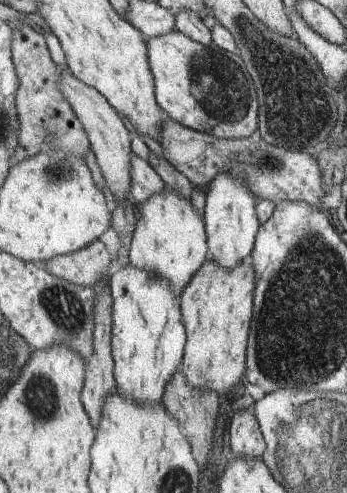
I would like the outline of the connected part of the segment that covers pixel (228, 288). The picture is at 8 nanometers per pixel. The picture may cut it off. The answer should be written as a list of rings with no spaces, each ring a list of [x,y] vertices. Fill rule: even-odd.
[[[247,256],[233,269],[227,269],[208,257],[189,286],[183,290],[179,301],[188,342],[181,369],[192,386],[213,389],[223,395],[235,385],[243,385],[248,364],[250,329],[255,313],[255,288],[256,269],[252,256]]]

